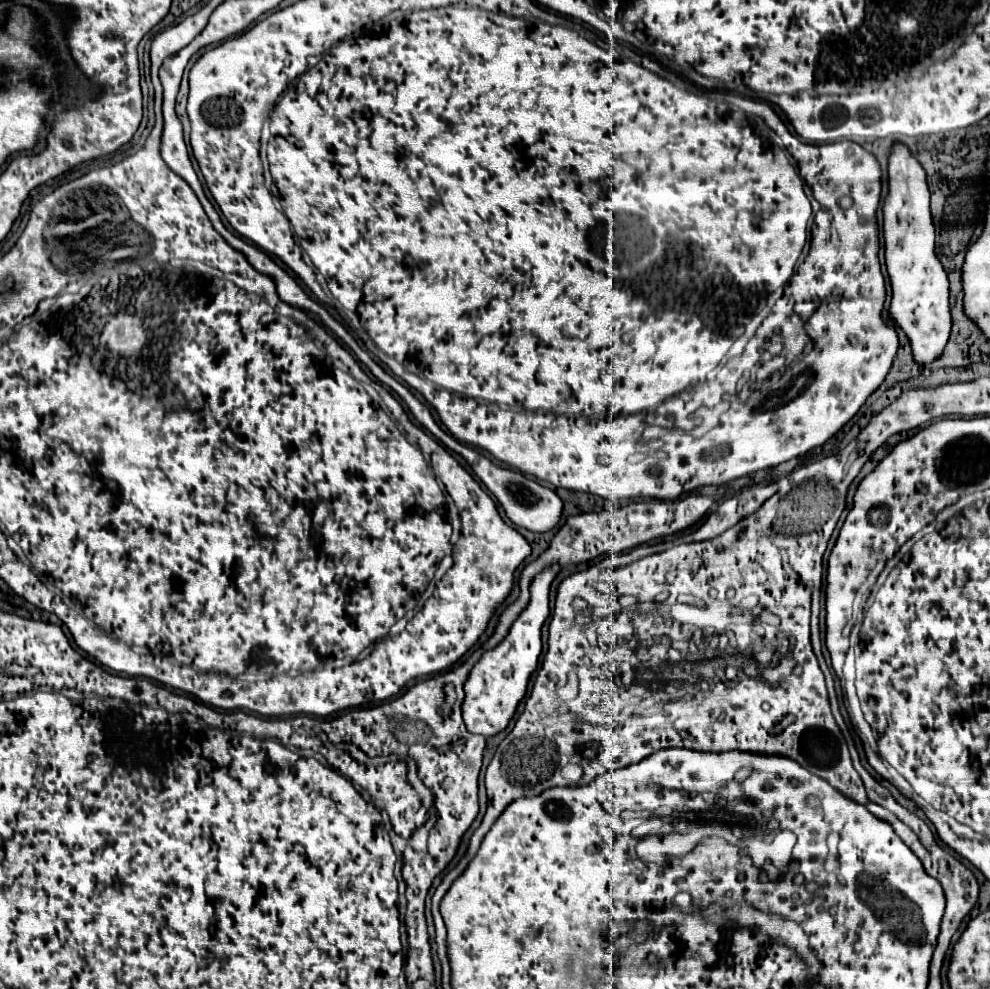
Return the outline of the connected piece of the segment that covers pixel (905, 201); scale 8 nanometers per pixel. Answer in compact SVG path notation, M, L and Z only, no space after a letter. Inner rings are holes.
M894 145L888 165L890 193L884 203L884 241L886 241L886 267L892 283L892 319L906 331L914 359L918 363L934 361L950 333L950 283L946 271L936 257L936 233L930 215L930 191L926 173L910 155L908 147Z

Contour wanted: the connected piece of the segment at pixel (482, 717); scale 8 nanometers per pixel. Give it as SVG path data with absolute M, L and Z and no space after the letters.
M562 565L546 567L544 571L540 571L536 575L536 579L532 579L532 583L530 583L530 601L528 601L526 609L512 623L504 641L500 641L494 649L484 651L480 661L468 673L468 679L464 683L462 719L464 719L466 729L470 733L482 735L482 737L492 737L492 735L504 731L508 727L512 715L516 713L518 703L526 695L528 679L530 679L532 671L536 669L538 655L540 655L540 649L542 649L540 629L542 629L544 621L550 615L550 607L548 607L550 583L558 575L560 569L562 569Z

